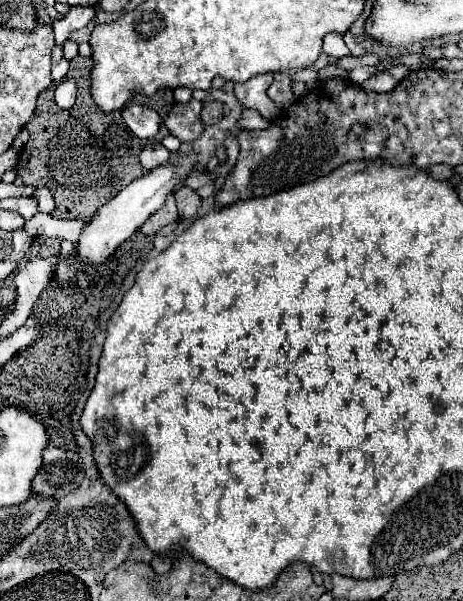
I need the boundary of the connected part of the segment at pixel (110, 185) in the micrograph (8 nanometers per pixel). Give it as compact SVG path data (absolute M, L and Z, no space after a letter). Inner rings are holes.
M77 55L71 59L69 73L77 81L77 103L71 109L61 109L54 102L53 84L38 97L35 115L25 125L29 141L21 149L19 177L25 185L47 187L57 203L51 212L57 219L90 220L95 211L113 199L127 183L143 177L145 169L139 163L139 153L145 139L131 135L121 119L121 111L99 111L91 99L91 57ZM99 149L99 171L95 171L95 151Z

